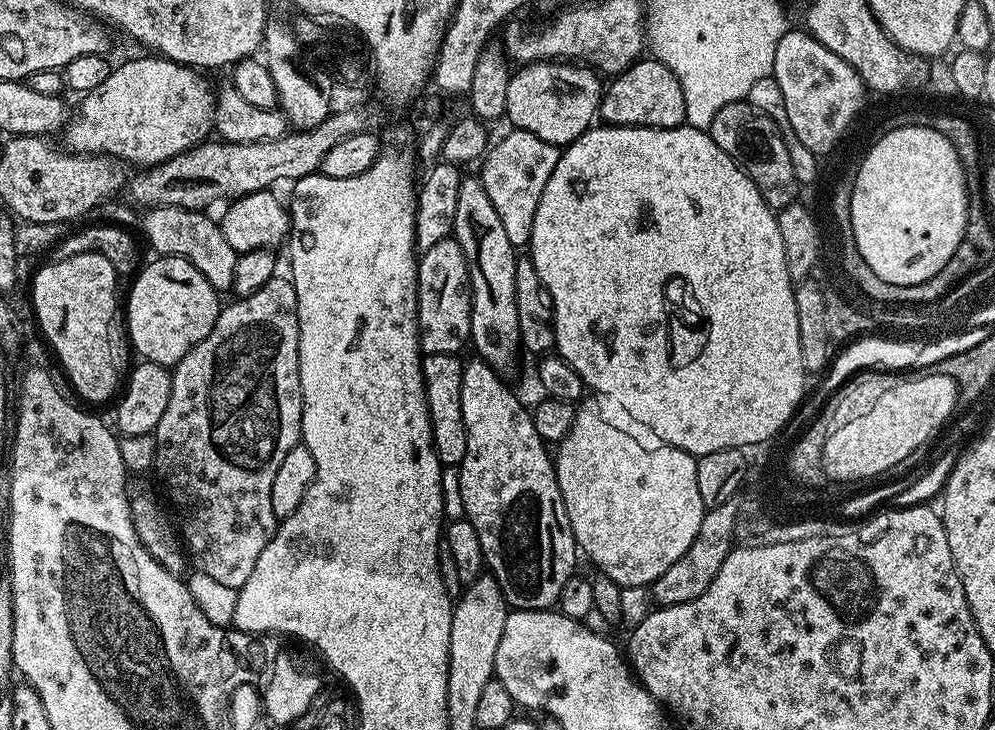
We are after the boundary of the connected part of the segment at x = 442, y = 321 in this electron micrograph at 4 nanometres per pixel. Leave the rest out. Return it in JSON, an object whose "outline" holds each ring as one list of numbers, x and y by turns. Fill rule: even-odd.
{"outline":[[449,238,430,246,430,250,420,252,416,265,416,293,418,294,418,326,420,327,420,347,427,354,456,354,463,344,467,345,470,340,470,312,472,310,472,287,468,281,468,267,466,266,466,254,462,254,462,246,454,239]]}

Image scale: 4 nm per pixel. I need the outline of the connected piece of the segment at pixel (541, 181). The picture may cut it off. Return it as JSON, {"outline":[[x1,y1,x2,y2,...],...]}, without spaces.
{"outline":[[512,130,509,133,497,144,495,141,483,157,482,179,486,194,490,194,494,210,498,210,498,218,502,218,502,227,506,229,510,242,520,250,532,239,534,210,538,210,538,198,542,198,542,190,546,190,546,182,550,182,554,166,558,166,561,149,529,132]]}

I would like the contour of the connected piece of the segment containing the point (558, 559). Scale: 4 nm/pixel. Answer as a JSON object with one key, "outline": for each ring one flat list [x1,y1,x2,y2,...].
{"outline":[[479,358,469,359,462,370,462,422,466,422,466,458,458,466,460,469,460,481,462,482,462,506,464,507,464,519,469,520,478,530,478,542,482,542,482,554,487,571,502,586,502,594,506,598,509,609,512,610,545,610,551,609,559,601,562,594,562,586,566,586,568,579,577,571,576,556,578,549,576,539,570,530,570,518,566,514,566,506,562,502,562,490,558,490,558,478,553,457,548,456,549,445,534,430,532,413,524,404,504,385,505,377,496,369,490,367,485,360]]}

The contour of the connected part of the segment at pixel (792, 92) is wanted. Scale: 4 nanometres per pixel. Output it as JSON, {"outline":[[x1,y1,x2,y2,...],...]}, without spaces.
{"outline":[[790,30,778,38,778,51,774,53,771,76,782,90,786,115,790,117,795,140,802,142,806,150,823,154,843,138,844,131,859,114,864,104,866,85,850,62,842,62,834,50,826,50,826,46,806,30,799,31]]}

